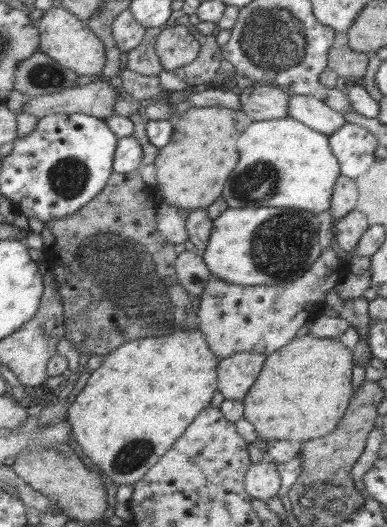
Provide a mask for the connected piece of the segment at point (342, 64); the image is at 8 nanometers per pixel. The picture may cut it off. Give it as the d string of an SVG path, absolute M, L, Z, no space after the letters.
M337 33L328 51L328 69L338 76L357 81L364 77L369 64L369 56L353 51L348 46L345 33Z

